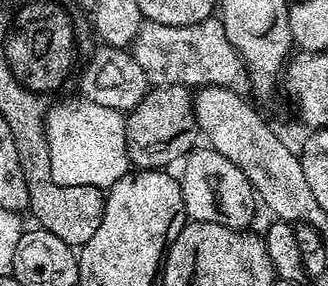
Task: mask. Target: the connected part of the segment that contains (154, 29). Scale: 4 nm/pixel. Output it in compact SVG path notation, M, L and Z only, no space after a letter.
M209 18L190 26L166 26L162 22L145 20L130 51L152 86L183 84L189 90L218 87L238 93L249 87L244 59L234 46L230 46L230 38L226 38L224 24L219 18Z

